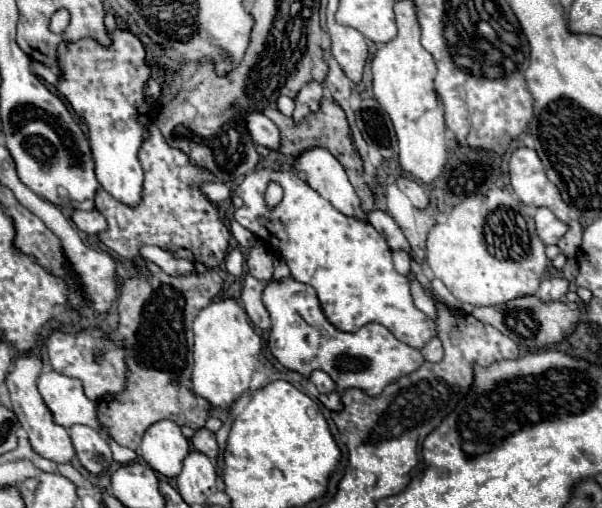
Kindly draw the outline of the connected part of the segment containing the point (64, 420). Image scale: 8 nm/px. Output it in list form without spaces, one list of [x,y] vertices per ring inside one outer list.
[[[49,371],[49,373],[41,373],[37,387],[47,407],[51,409],[55,423],[67,429],[81,423],[103,433],[103,425],[99,425],[97,405],[83,393],[83,385],[79,385],[79,381]]]

